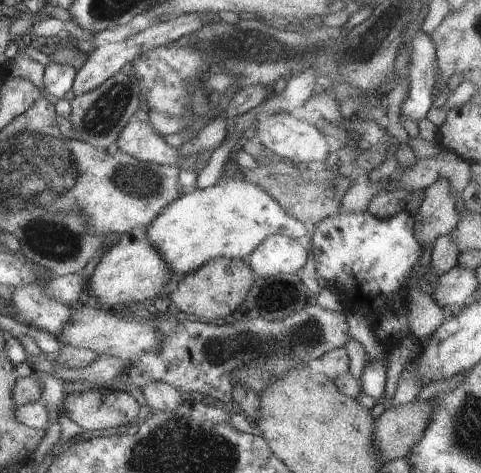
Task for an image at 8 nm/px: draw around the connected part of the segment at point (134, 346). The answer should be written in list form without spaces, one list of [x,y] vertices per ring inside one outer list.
[[[90,307],[73,309],[74,318],[60,333],[56,334],[61,345],[68,344],[74,348],[85,348],[95,352],[98,356],[115,356],[124,360],[140,358],[143,353],[155,353],[163,347],[165,335],[156,331],[152,322],[141,322],[132,318],[120,318],[113,310],[106,312]]]

